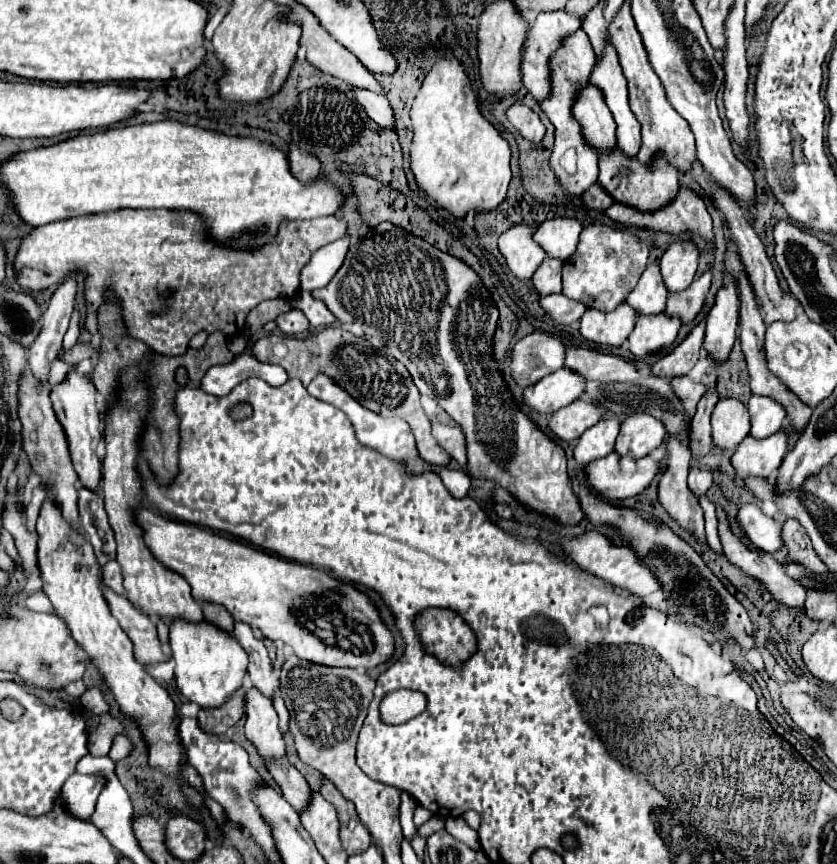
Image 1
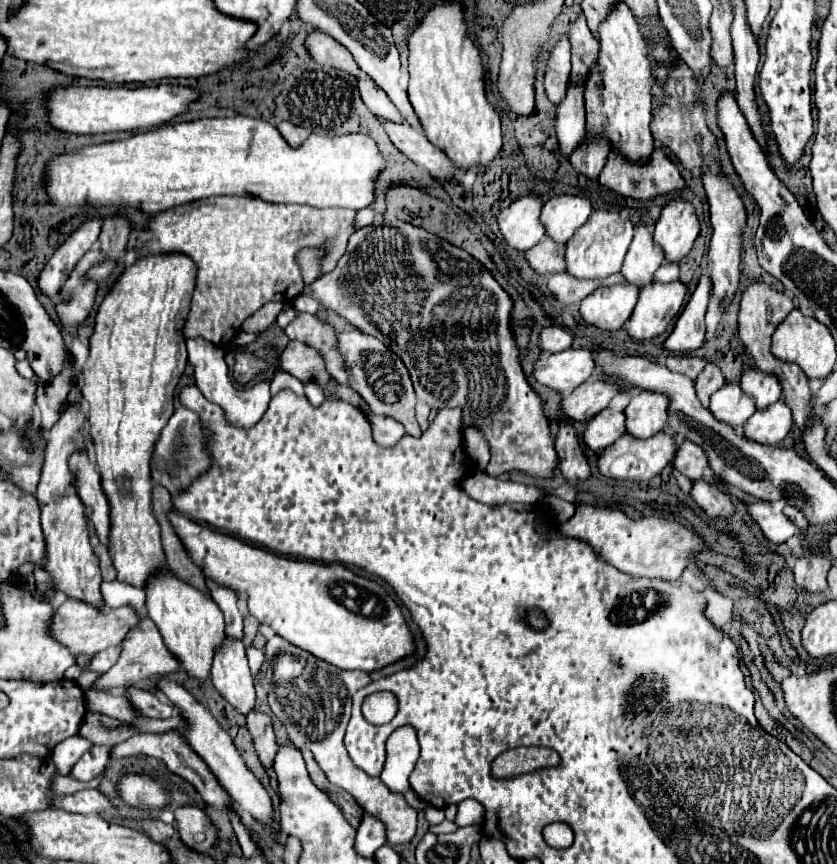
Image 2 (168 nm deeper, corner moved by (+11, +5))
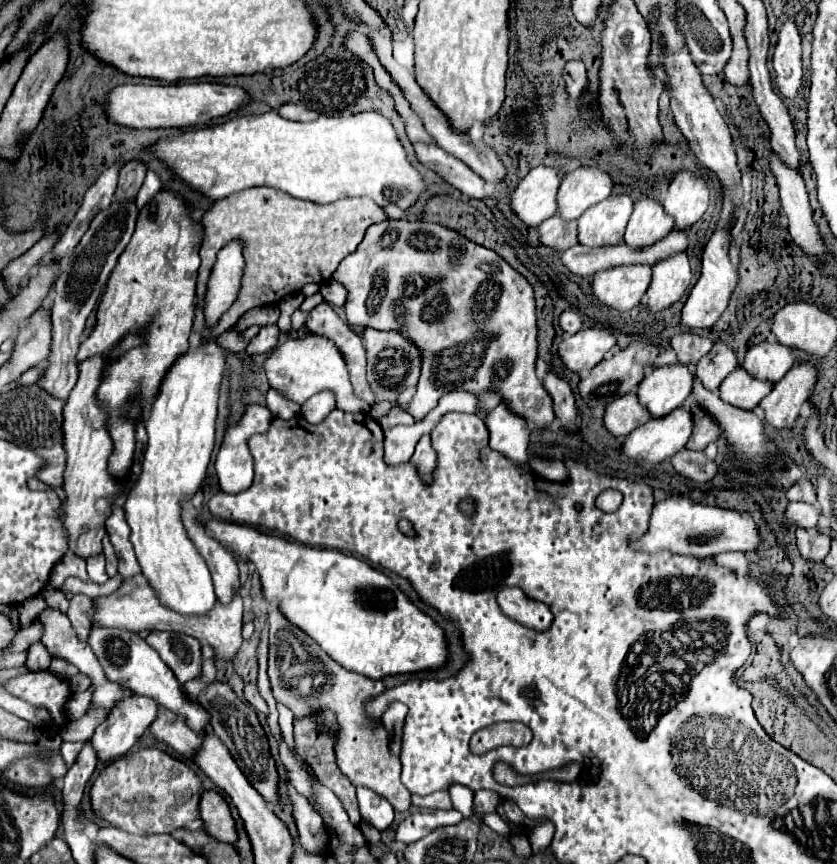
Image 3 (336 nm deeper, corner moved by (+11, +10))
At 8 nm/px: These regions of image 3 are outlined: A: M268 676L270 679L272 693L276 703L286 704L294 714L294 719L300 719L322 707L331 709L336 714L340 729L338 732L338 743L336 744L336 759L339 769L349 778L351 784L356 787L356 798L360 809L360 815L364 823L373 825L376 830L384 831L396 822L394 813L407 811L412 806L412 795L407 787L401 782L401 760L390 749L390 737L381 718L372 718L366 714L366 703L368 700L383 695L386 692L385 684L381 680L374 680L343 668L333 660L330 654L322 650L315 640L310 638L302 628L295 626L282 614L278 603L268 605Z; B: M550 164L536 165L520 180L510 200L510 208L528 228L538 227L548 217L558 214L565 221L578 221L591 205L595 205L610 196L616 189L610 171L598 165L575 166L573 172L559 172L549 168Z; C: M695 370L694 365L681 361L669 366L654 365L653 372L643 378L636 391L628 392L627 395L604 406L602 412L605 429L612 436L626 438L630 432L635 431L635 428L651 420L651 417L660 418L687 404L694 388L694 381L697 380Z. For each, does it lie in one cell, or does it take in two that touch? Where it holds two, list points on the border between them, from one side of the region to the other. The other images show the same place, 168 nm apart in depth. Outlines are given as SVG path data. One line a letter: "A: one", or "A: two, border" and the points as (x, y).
A: two, border (356, 787), (363, 785), (373, 789), (387, 800), (394, 811)
B: two, border (565, 172), (556, 195), (558, 213)
C: two, border (636, 391), (636, 396), (640, 403), (652, 416)

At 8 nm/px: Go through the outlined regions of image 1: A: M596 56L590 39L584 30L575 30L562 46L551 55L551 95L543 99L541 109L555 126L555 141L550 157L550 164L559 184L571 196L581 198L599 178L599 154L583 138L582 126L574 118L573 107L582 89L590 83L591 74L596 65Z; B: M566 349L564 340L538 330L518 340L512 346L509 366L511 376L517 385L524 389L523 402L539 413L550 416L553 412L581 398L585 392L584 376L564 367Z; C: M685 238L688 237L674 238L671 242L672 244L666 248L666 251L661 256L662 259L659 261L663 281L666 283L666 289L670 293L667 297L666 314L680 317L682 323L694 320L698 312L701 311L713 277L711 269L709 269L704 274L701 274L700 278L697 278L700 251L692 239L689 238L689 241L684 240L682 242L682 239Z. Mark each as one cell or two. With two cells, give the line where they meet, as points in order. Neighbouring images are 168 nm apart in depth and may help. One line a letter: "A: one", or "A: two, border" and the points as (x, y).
A: one
B: two, border (563, 367), (555, 369), (524, 389)
C: two, border (696, 278), (680, 292), (670, 294)

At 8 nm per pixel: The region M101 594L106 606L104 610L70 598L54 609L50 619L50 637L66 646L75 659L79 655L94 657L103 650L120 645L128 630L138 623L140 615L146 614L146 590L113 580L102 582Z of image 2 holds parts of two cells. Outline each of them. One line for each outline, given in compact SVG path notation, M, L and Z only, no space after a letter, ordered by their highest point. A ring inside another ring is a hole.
M113 580L102 582L101 594L106 608L131 607L140 615L146 614L146 590Z
M68 598L61 607L54 609L50 619L50 637L53 637L60 645L66 646L68 653L71 653L75 659L79 655L94 657L94 655L97 655L103 650L120 645L121 641L126 637L128 630L138 623L139 617L140 614L136 613L131 607L104 608L104 610L98 610L83 601Z

